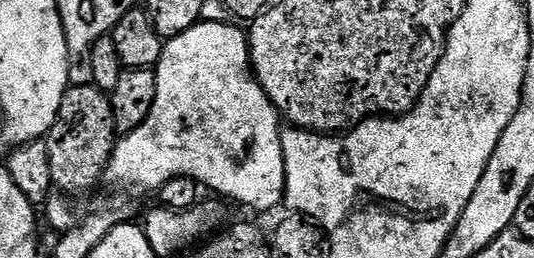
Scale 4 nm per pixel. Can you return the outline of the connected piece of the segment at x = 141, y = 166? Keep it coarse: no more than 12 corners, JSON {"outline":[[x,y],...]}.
{"outline":[[246,31],[164,43],[104,181],[285,201],[283,126]]}

